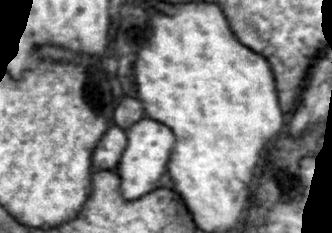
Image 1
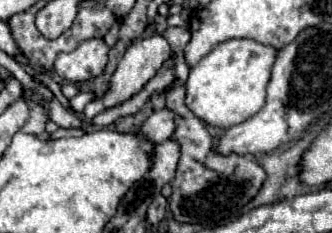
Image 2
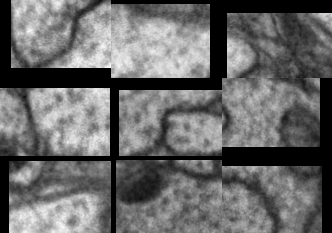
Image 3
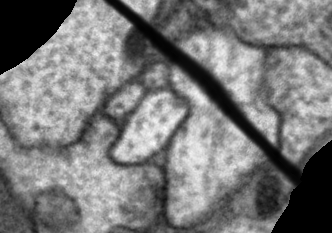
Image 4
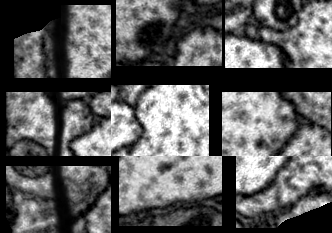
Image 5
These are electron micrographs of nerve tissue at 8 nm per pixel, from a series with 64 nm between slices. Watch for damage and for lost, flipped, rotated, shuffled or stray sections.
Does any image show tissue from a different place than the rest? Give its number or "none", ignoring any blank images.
2

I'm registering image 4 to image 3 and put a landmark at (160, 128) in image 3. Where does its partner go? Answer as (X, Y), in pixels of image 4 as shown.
(182, 96)

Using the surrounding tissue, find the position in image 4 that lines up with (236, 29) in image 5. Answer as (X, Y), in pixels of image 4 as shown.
(185, 23)

